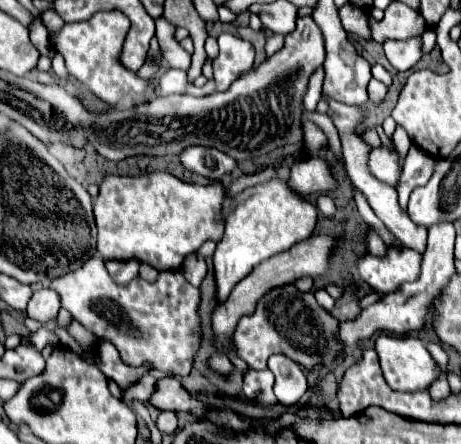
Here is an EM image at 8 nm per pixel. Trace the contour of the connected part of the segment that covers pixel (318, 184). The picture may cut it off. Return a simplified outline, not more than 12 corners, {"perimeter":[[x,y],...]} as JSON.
{"perimeter":[[327,158],[291,166],[289,186],[307,196],[337,188]]}

